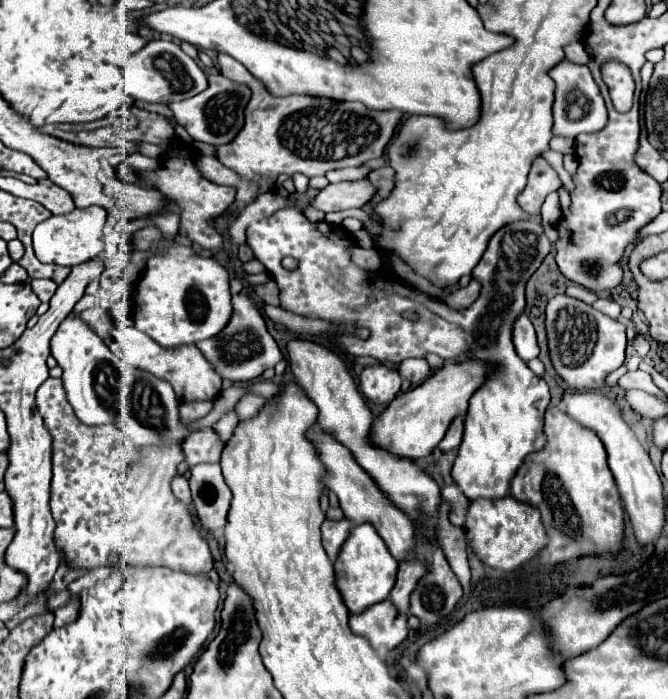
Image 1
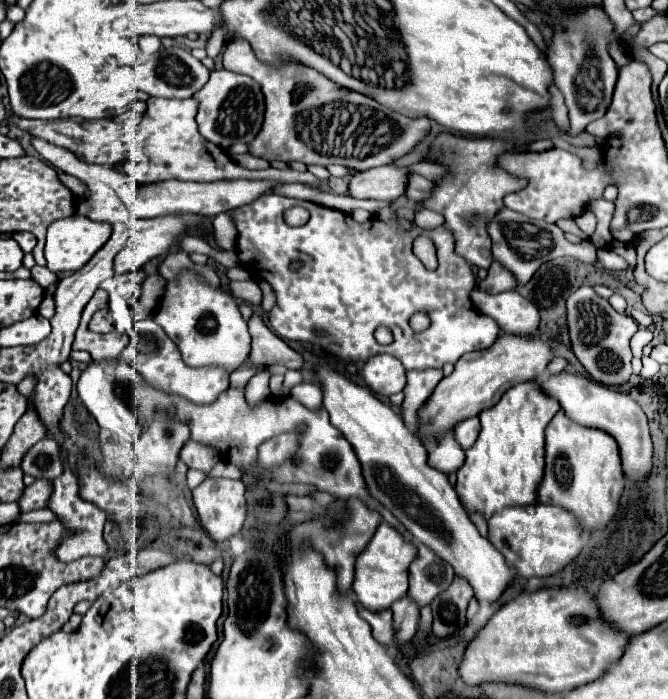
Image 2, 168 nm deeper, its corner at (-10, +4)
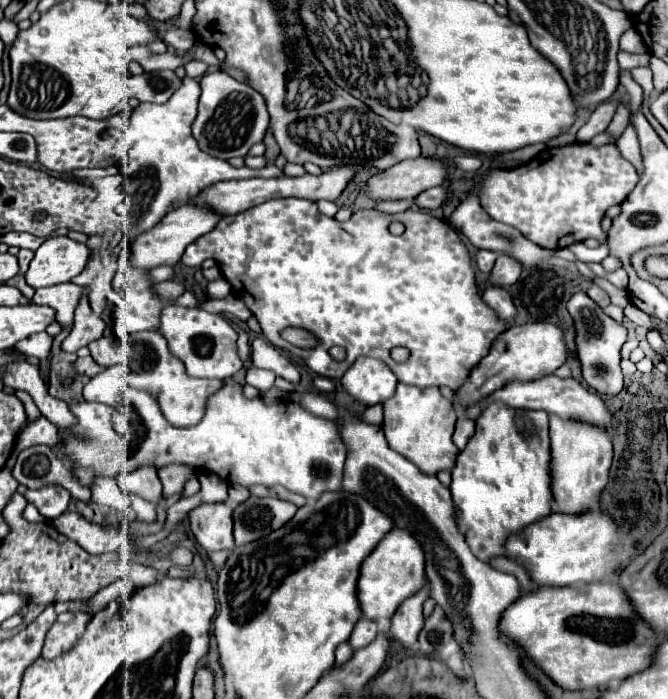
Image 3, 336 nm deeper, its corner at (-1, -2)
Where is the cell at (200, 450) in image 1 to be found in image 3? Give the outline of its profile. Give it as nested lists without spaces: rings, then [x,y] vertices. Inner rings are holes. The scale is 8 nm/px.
[[[166,464],[158,470],[158,476],[164,486],[164,496],[172,496],[184,490],[184,482],[194,476],[194,468],[182,464]]]

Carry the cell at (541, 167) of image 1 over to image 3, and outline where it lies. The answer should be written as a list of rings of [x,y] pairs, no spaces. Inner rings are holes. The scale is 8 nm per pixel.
[[[570,144],[562,148],[544,148],[540,154],[536,154],[532,160],[514,166],[514,168],[492,168],[482,178],[458,178],[450,180],[450,194],[454,194],[458,200],[466,200],[470,194],[480,198],[482,208],[498,222],[510,224],[518,228],[526,238],[532,242],[558,250],[572,242],[582,242],[584,238],[596,238],[600,244],[606,242],[606,232],[600,226],[600,220],[608,206],[620,204],[638,184],[636,168],[624,160],[614,144],[606,144],[600,148],[592,148],[588,144]]]

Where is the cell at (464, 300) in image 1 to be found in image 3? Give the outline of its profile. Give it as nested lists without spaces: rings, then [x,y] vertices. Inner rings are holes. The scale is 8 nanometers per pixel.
[[[498,256],[494,268],[488,276],[488,284],[500,286],[500,288],[510,288],[512,284],[518,282],[520,272],[522,272],[522,266],[516,260],[512,260],[508,256]]]

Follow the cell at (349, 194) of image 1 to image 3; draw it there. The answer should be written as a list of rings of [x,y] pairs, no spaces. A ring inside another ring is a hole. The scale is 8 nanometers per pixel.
[[[420,156],[374,174],[366,182],[366,196],[372,200],[412,200],[422,190],[438,186],[444,180],[444,162]]]

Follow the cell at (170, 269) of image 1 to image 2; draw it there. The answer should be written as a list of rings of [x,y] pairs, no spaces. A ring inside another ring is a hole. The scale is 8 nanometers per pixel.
[[[183,272],[177,280],[167,282],[161,308],[155,314],[155,322],[177,344],[183,360],[189,366],[221,366],[229,372],[247,362],[251,352],[251,336],[247,322],[243,322],[237,302],[221,288],[211,288],[195,272]]]

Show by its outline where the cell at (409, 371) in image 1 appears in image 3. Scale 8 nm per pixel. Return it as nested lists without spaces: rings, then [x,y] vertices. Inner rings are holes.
[[[398,384],[396,394],[384,402],[384,434],[392,450],[408,458],[412,464],[416,464],[424,474],[438,474],[440,470],[452,470],[456,464],[458,448],[452,442],[452,432],[454,432],[454,422],[456,422],[456,412],[452,408],[452,402],[446,400],[436,386],[428,388],[418,388],[418,386],[408,386],[408,384]]]

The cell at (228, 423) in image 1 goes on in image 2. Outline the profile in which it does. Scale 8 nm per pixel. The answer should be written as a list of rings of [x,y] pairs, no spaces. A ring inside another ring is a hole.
[[[259,372],[249,380],[245,388],[245,396],[249,404],[259,404],[269,396],[269,378],[271,378],[269,372]]]

